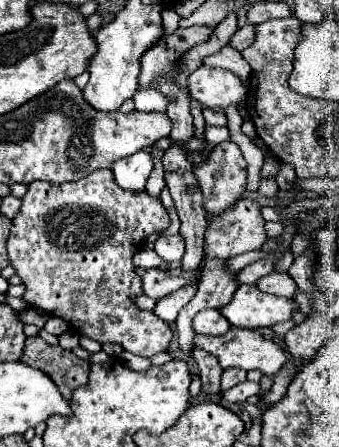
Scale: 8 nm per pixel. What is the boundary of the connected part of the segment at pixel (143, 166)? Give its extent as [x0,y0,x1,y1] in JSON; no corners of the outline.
[113,150,155,190]

